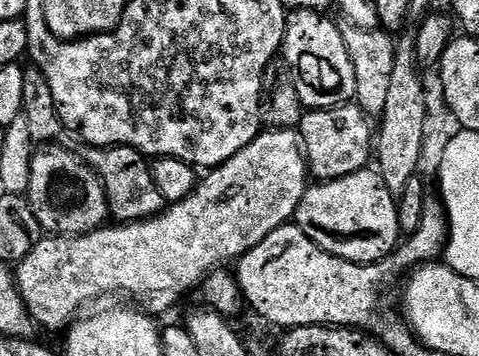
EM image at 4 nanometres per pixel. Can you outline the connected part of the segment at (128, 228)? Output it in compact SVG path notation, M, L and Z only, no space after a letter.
M262 130L259 131L251 144L244 146L244 150L240 150L240 154L236 154L228 162L219 164L216 168L211 168L205 173L206 176L197 181L196 187L188 198L184 198L178 204L169 205L161 214L152 216L148 220L136 220L133 222L123 223L118 228L110 228L111 226L103 226L97 228L88 236L56 236L47 235L38 241L38 245L32 250L32 254L28 254L28 258L24 258L21 264L16 268L16 279L18 289L24 298L24 306L28 310L28 314L33 318L35 325L47 328L50 332L65 333L70 325L79 319L81 310L85 304L90 304L93 300L98 300L101 296L110 296L113 292L123 292L126 296L131 296L133 303L139 309L145 310L151 314L159 314L158 312L166 312L181 296L186 296L190 291L197 289L199 285L205 281L211 272L219 271L220 266L226 266L231 262L241 260L242 255L248 250L252 250L252 246L260 246L260 242L264 242L264 238L268 238L268 234L272 234L272 230L276 230L282 224L289 224L293 221L294 212L300 206L300 198L304 198L308 187L308 165L306 162L306 153L302 146L302 137L294 130Z

